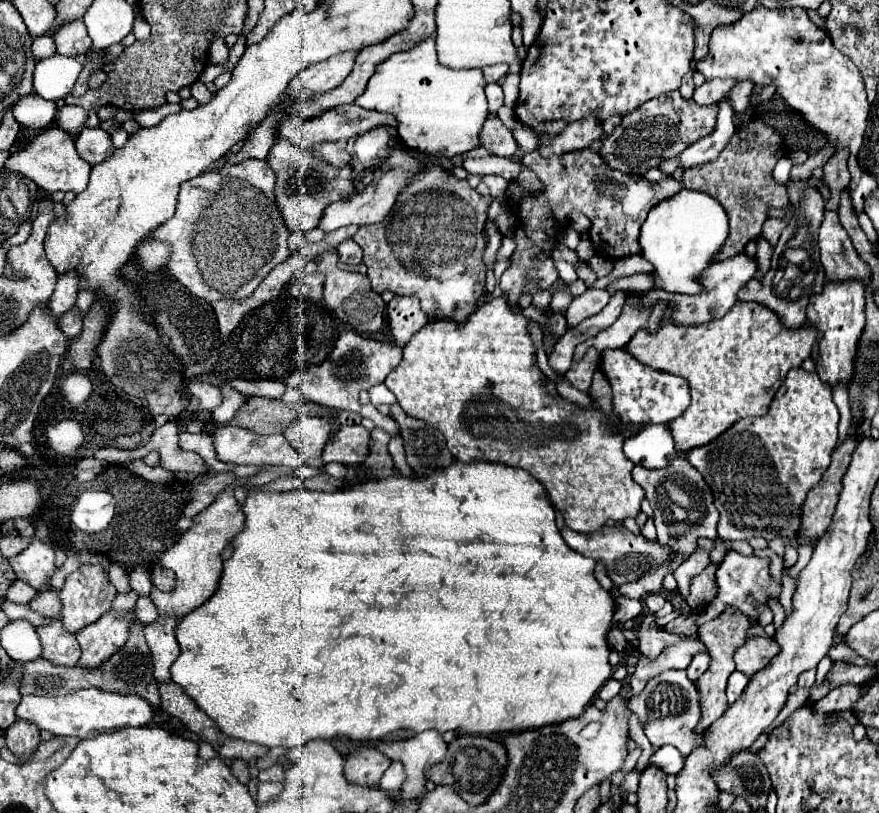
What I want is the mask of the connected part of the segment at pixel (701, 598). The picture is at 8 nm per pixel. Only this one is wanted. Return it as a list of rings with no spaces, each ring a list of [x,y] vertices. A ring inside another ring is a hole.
[[[720,562],[708,564],[706,570],[692,580],[690,596],[686,598],[688,606],[692,608],[692,612],[704,612],[704,606],[708,606],[716,598],[716,594],[718,594],[716,570],[718,568],[720,568]]]

